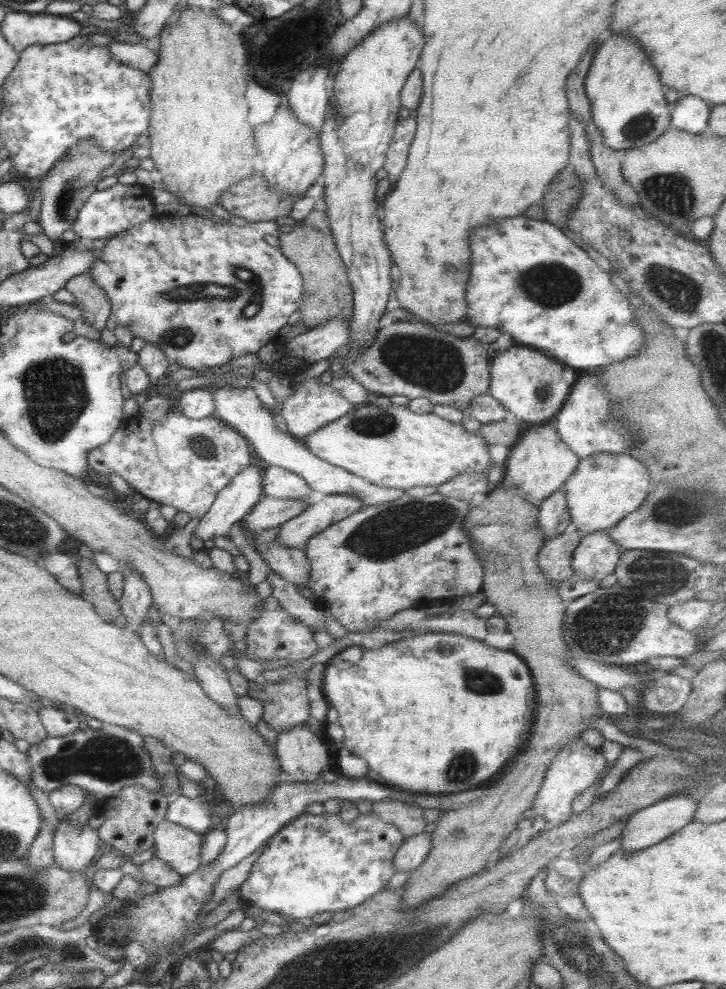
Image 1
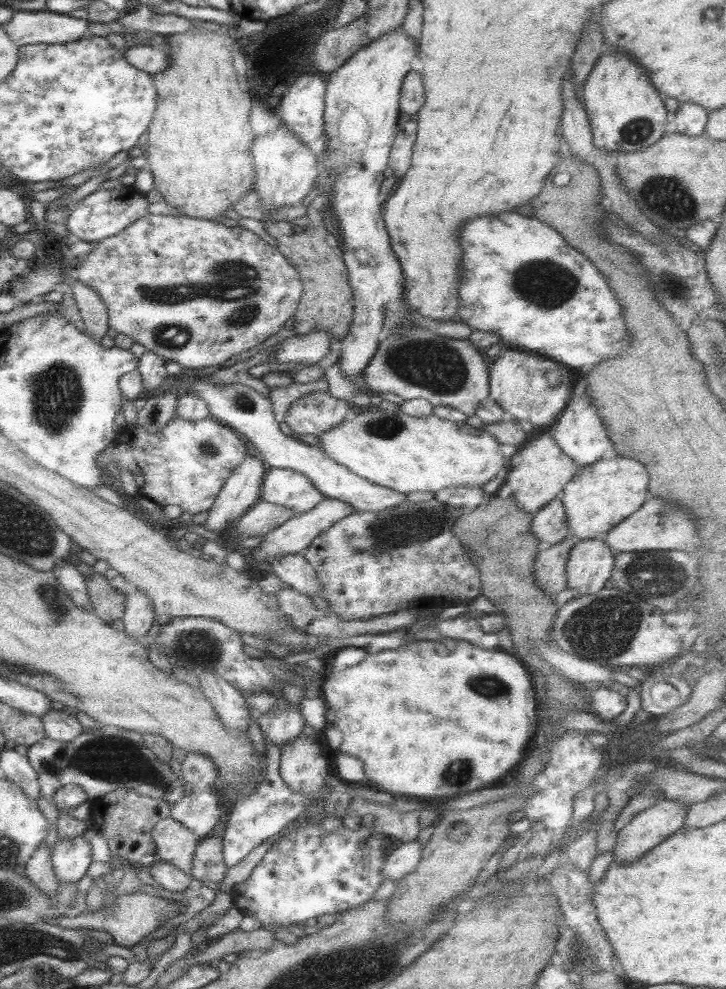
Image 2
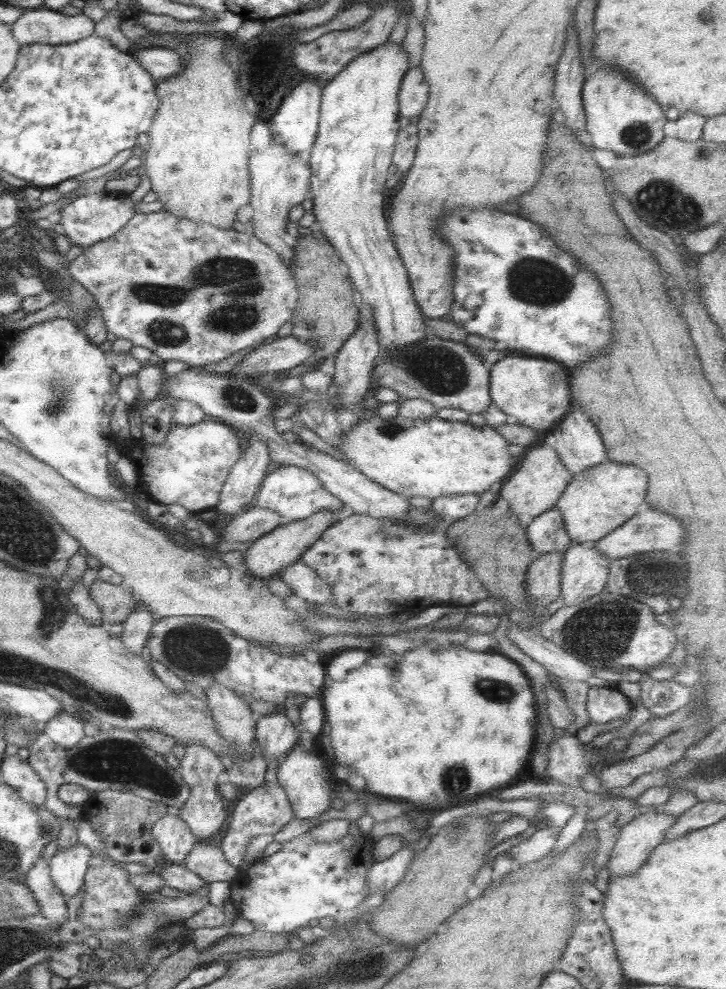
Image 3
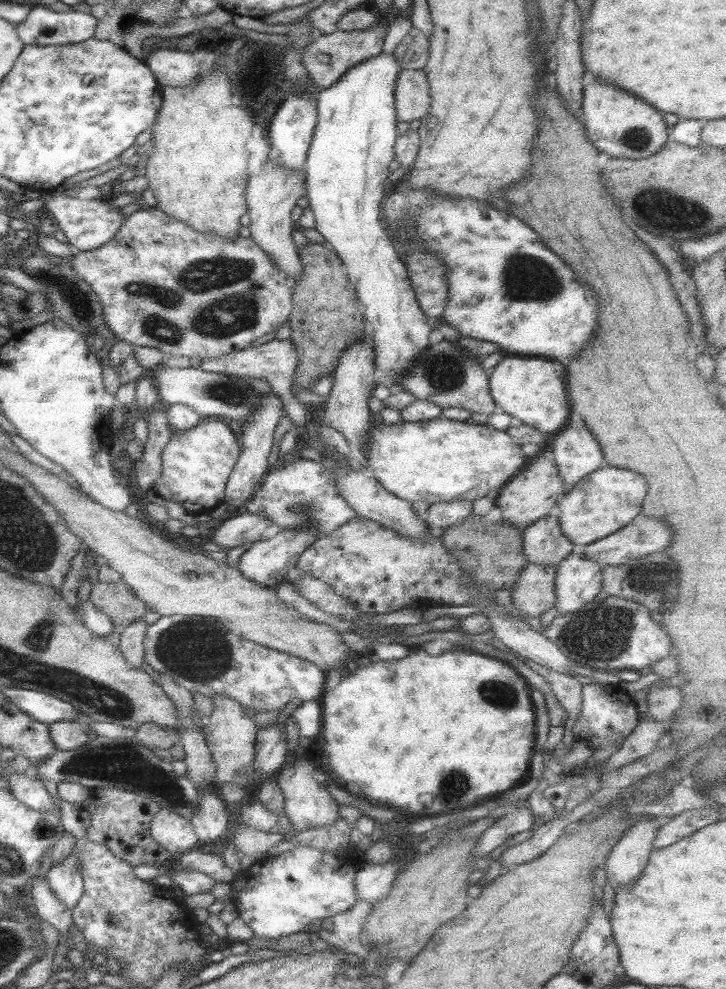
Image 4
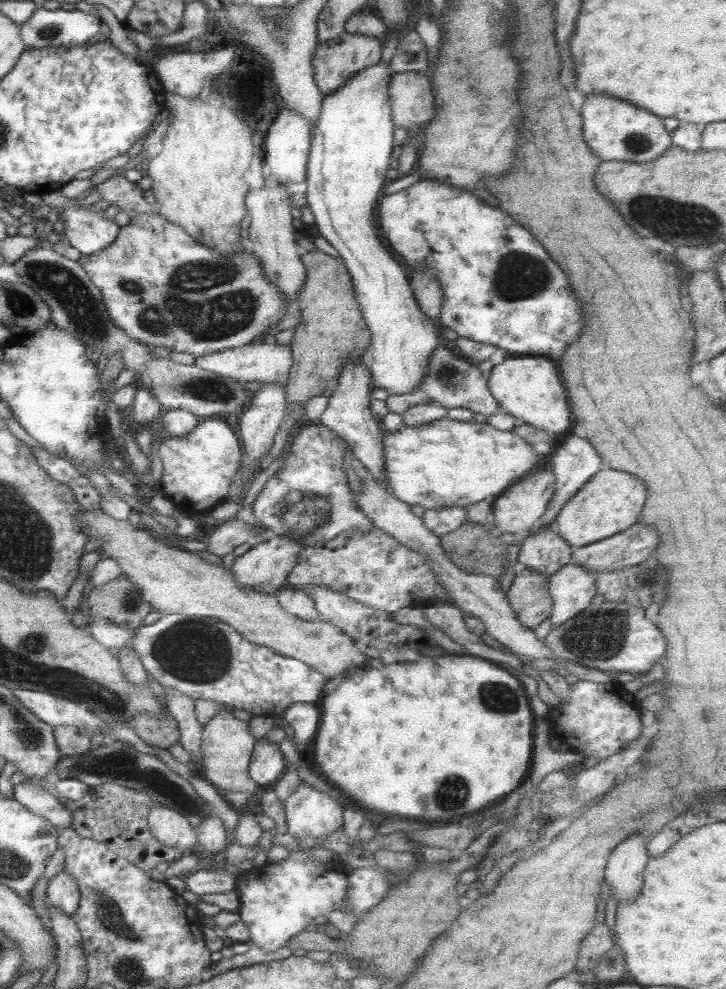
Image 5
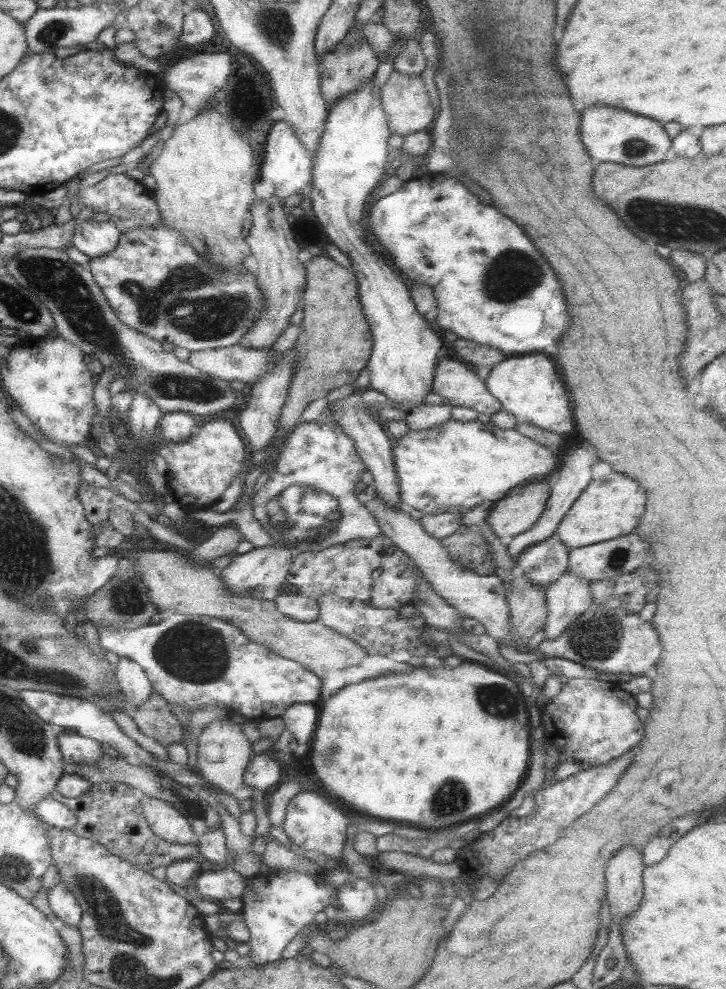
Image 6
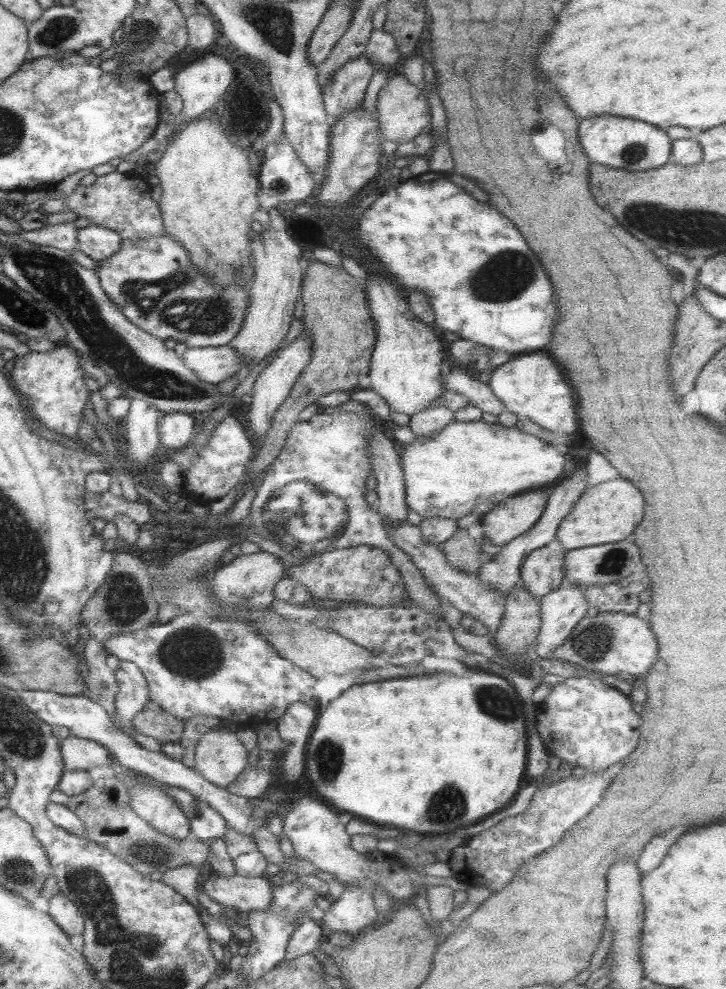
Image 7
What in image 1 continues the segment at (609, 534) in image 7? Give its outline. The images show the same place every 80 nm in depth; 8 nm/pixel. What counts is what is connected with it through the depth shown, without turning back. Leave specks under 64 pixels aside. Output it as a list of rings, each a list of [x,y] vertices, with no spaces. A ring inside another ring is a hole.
[[[627,453],[592,454],[579,460],[574,473],[563,483],[570,523],[579,536],[611,529],[626,514],[636,510],[648,495],[652,481],[643,464]]]

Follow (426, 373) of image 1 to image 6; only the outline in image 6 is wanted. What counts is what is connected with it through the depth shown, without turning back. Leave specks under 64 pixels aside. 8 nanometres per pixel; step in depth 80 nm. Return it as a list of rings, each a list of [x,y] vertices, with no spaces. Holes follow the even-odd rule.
[[[437,360],[431,383],[431,393],[443,397],[449,406],[462,406],[481,414],[492,415],[502,408],[486,389],[475,369],[458,360]]]

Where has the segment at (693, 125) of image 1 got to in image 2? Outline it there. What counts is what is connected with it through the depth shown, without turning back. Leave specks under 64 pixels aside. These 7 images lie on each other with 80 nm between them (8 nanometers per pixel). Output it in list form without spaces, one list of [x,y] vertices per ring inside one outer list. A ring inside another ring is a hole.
[[[686,102],[672,113],[666,114],[666,132],[677,132],[685,136],[699,136],[704,132],[707,113],[696,104]]]

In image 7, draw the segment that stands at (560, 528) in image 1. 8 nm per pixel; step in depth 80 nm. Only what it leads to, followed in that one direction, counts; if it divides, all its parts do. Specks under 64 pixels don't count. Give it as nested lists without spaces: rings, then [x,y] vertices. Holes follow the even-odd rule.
[[[542,546],[524,558],[519,567],[520,583],[533,598],[539,600],[563,581],[563,557],[563,552],[555,553]]]

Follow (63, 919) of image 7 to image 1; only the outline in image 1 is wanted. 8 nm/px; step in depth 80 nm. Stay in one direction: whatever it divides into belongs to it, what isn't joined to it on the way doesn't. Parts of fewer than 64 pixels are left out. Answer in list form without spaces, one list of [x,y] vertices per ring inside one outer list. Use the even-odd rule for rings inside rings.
[[[59,817],[57,828],[52,838],[52,860],[61,869],[71,872],[79,872],[84,870],[86,866],[92,866],[92,860],[95,860],[97,854],[97,833],[96,830],[87,826],[66,825],[60,821]]]

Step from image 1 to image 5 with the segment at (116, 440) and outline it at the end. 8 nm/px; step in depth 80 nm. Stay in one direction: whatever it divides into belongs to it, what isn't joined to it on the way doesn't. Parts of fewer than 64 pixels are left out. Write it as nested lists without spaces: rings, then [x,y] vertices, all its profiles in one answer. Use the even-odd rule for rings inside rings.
[[[200,419],[197,426],[181,438],[163,438],[156,448],[162,464],[159,487],[165,498],[186,512],[204,512],[225,501],[229,483],[242,457],[239,439],[221,419]]]

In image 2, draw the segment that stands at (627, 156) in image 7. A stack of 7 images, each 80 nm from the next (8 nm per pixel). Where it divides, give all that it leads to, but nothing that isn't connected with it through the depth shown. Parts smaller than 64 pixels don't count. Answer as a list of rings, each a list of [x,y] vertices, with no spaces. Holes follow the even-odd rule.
[[[603,50],[589,74],[584,78],[581,94],[582,104],[588,116],[593,148],[617,153],[643,150],[665,133],[666,114],[664,101],[651,83],[644,70],[628,56]]]

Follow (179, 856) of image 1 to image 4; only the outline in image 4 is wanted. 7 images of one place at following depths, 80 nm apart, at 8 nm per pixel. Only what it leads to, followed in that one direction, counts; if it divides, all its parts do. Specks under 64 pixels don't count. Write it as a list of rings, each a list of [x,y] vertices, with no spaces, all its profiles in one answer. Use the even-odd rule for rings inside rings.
[[[160,808],[148,829],[151,839],[171,856],[179,857],[199,846],[189,820],[168,810]]]

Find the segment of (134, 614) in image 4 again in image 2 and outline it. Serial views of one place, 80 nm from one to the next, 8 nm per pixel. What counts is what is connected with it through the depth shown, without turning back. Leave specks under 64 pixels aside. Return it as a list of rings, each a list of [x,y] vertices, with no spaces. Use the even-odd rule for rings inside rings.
[[[93,573],[84,579],[92,613],[104,623],[120,620],[124,613],[125,593],[116,591],[101,573]]]

